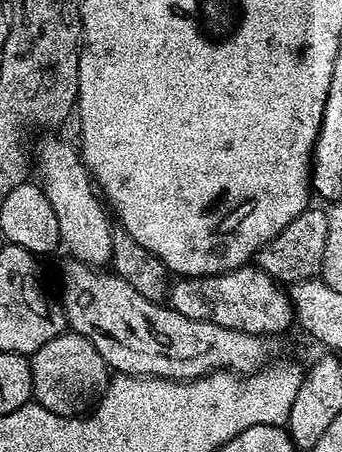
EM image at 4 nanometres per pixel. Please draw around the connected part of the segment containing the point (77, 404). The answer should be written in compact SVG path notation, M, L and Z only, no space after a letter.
M70 330L45 342L29 359L30 377L33 381L32 399L42 411L55 418L70 418L86 411L107 387L111 376L107 363L97 348L84 335Z

